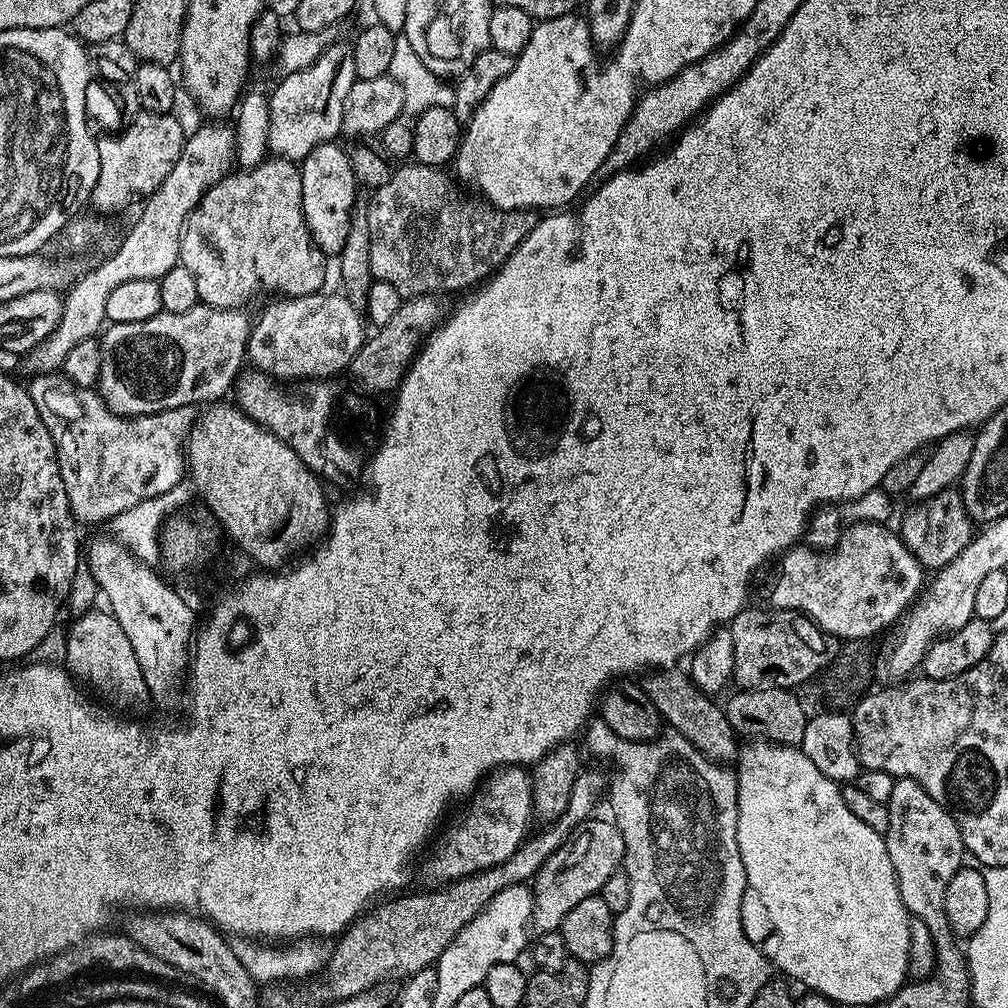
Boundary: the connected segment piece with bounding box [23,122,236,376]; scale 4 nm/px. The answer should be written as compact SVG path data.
M204 122L196 133L189 135L182 146L182 154L178 154L178 162L174 162L174 170L166 174L162 186L154 190L143 201L139 209L140 217L132 224L132 229L125 236L124 241L120 244L120 249L113 254L109 260L98 265L93 272L88 272L79 277L71 288L67 289L63 297L64 305L62 306L62 318L60 324L37 348L32 349L23 357L24 368L32 376L50 376L59 373L66 362L66 354L78 346L78 342L91 340L105 327L106 321L106 298L110 298L110 290L122 286L122 282L134 282L134 278L150 278L151 280L160 280L171 270L174 265L180 263L180 239L184 233L184 224L190 218L190 214L202 202L202 198L222 178L226 178L228 173L233 171L236 164L236 129L224 125L224 122Z

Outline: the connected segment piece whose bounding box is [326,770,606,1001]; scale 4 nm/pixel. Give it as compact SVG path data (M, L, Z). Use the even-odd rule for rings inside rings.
M581 770L577 774L573 790L570 791L569 804L562 815L547 825L545 832L529 835L524 843L520 845L506 862L498 862L498 866L488 868L484 872L476 872L472 876L463 876L461 880L449 883L447 886L440 886L437 892L420 892L417 896L404 896L401 900L392 900L389 904L384 904L374 912L369 911L361 915L355 923L344 929L342 935L335 941L334 951L328 959L326 975L328 974L328 992L335 1001L350 999L351 996L367 993L374 984L388 980L391 976L402 976L409 978L424 967L435 965L439 956L452 942L456 935L471 919L474 919L481 910L486 907L496 894L499 894L506 887L528 884L554 854L554 850L562 847L567 840L593 815L596 803L600 800L600 795L606 792L606 782L604 786L604 776L600 772L587 772Z

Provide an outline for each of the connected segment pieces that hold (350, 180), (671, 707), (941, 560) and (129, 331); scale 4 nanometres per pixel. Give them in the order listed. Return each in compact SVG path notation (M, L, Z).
M329 142L319 144L299 165L302 174L302 210L306 218L306 226L312 235L312 243L325 254L339 254L342 246L346 246L346 234L350 229L351 210L358 195L358 185L356 175L350 166L350 158L343 147L339 148L339 143Z
M660 670L649 675L648 681L643 681L642 687L648 693L650 702L658 706L658 714L664 719L665 725L687 738L708 760L721 766L731 765L738 756L738 740L723 707L719 703L716 705L711 695L701 692L687 671L676 671L680 670Z
M955 487L942 490L930 498L913 503L898 527L898 535L925 570L939 570L970 546L974 535L974 521L966 510L963 495Z
M203 302L193 306L186 314L170 314L162 311L154 318L146 318L146 322L122 322L121 324L108 324L103 329L99 337L100 345L100 383L98 391L100 397L104 400L104 405L114 414L119 416L149 416L162 410L170 410L178 406L204 406L209 402L220 402L225 399L224 396L233 391L234 385L246 364L246 350L248 336L252 332L253 321L248 320L247 311L238 308L211 308L209 304Z

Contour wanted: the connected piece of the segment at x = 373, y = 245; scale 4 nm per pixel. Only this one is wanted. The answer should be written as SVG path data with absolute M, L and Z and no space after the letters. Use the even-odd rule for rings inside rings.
M410 162L393 171L386 186L371 193L369 206L370 270L373 277L390 282L402 298L449 294L459 288L471 289L488 279L535 226L535 211L504 212L483 199L459 200L448 185L447 171Z

